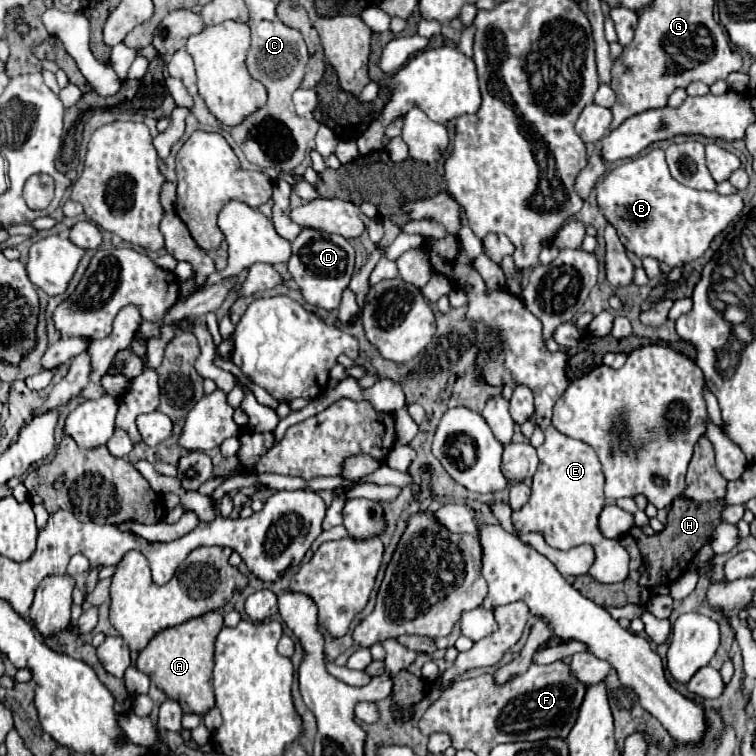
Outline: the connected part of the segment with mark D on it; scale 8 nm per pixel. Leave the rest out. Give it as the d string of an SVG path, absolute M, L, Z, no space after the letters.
M303 227L299 237L291 241L293 255L289 259L289 273L297 281L307 303L319 309L335 309L341 303L341 293L347 289L353 269L355 269L355 251L347 239L341 235L329 235L311 227Z

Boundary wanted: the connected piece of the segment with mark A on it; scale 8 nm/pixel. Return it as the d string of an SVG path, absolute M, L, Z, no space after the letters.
M219 609L205 615L193 617L181 625L159 631L149 645L139 651L135 661L137 669L143 671L169 699L175 699L185 713L205 715L213 705L213 643L223 627L223 615Z

